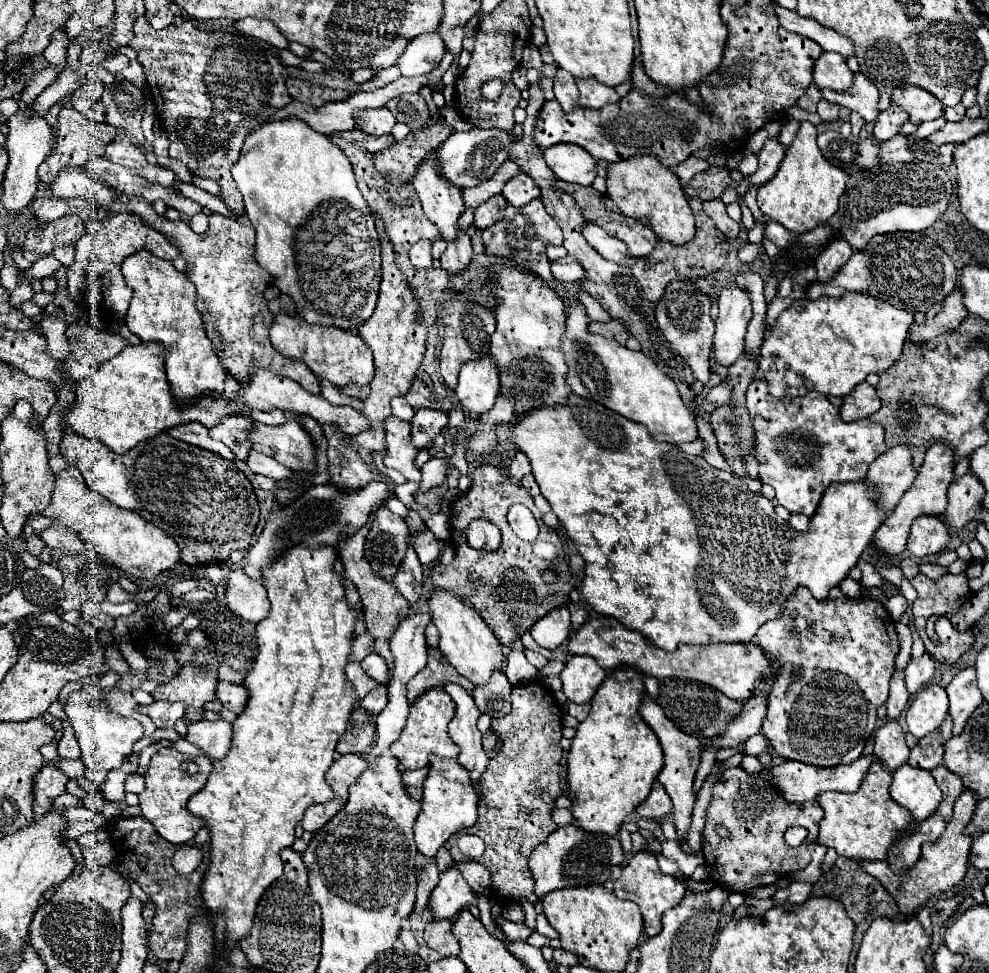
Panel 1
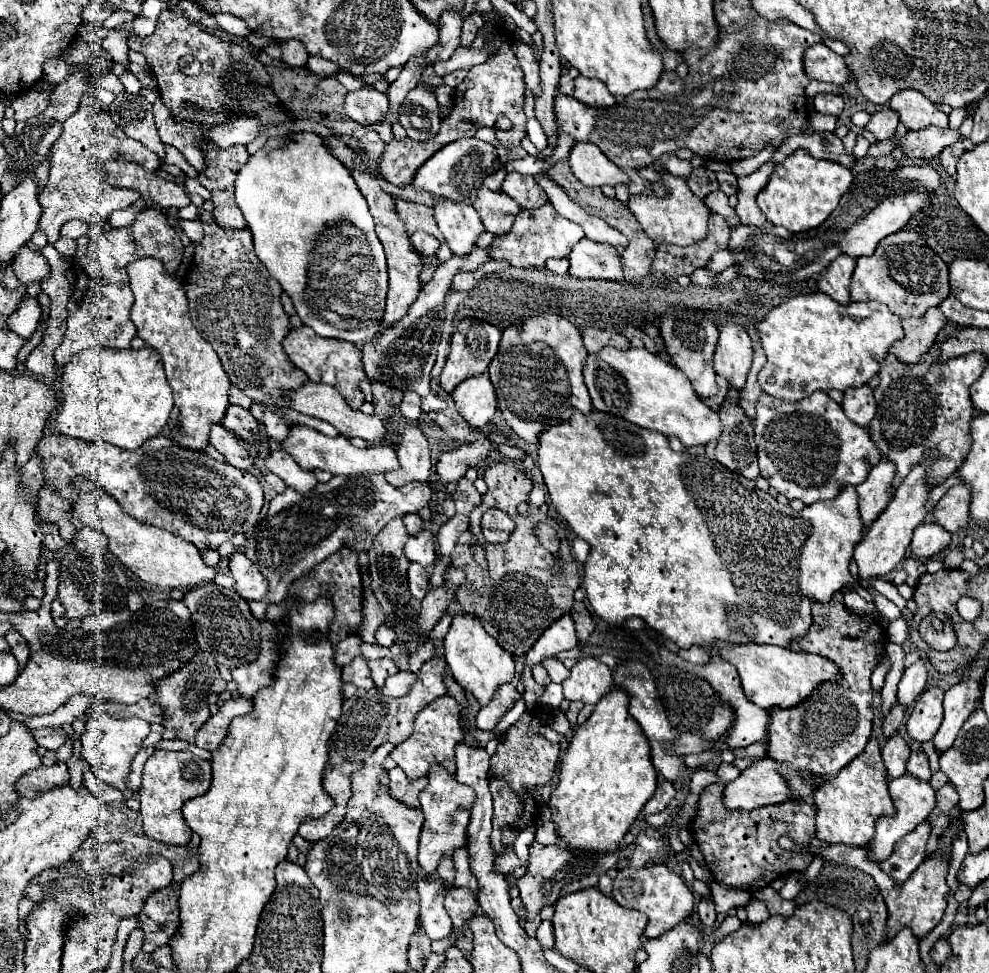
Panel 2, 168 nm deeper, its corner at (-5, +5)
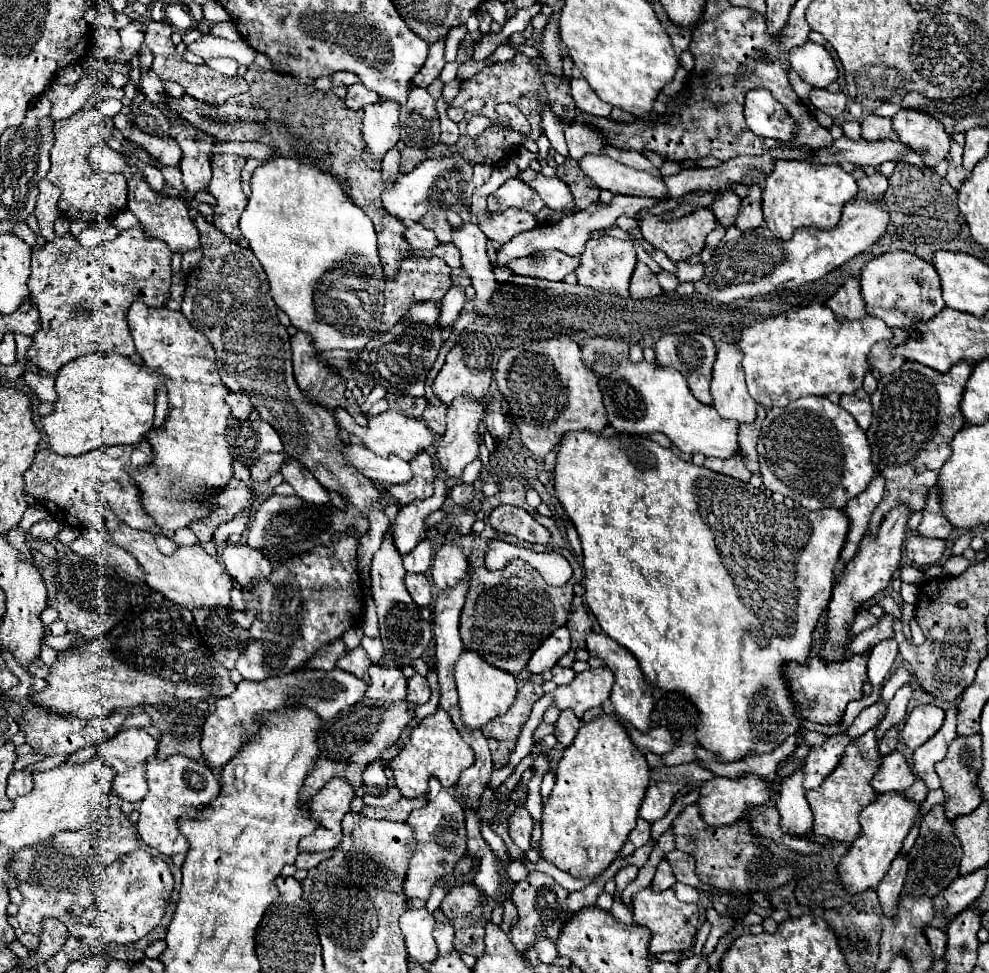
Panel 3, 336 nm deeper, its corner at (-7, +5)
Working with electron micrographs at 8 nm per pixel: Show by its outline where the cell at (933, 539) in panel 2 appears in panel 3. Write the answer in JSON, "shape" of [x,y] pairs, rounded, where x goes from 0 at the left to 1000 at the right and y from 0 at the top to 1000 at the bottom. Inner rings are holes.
{"shape":[[[920,549],[916,553],[916,569],[922,576],[922,580],[938,584],[944,582],[957,565],[957,557],[950,553],[938,553],[930,549]]]}

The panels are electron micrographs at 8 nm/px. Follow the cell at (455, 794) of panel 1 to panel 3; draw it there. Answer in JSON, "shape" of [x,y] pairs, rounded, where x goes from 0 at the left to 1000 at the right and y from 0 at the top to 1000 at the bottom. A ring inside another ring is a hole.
{"shape":[[[435,800],[435,814],[433,814],[433,826],[429,830],[423,830],[415,837],[413,845],[421,853],[423,869],[419,874],[419,880],[415,882],[411,906],[408,906],[408,919],[411,923],[425,923],[433,925],[435,915],[439,906],[451,898],[459,896],[459,890],[469,882],[471,878],[471,849],[469,849],[469,830],[465,824],[445,806],[443,800]]]}

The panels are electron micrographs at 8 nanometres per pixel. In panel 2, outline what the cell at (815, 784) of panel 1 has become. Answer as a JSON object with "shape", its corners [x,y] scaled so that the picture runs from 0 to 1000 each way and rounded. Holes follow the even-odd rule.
{"shape":[[[779,779],[758,785],[744,802],[732,808],[732,828],[736,832],[762,832],[764,828],[795,824],[799,812],[785,789],[787,783]]]}

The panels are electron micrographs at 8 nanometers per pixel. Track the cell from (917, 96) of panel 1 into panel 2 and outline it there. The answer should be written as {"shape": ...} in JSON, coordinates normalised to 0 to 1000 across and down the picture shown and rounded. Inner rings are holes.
{"shape":[[[912,92],[900,103],[900,111],[908,117],[910,125],[918,134],[934,134],[938,129],[957,132],[959,117],[950,115],[944,105],[926,92]]]}

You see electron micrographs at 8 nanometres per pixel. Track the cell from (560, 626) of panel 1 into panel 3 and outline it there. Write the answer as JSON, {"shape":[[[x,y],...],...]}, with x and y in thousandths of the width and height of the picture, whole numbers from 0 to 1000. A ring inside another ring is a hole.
{"shape":[[[568,643],[558,654],[554,654],[554,658],[550,658],[550,662],[538,672],[532,686],[538,693],[557,689],[574,668],[576,668],[576,647]]]}

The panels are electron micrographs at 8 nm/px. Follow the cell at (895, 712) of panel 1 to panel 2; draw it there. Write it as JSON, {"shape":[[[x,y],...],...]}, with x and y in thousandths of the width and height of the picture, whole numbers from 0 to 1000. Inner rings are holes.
{"shape":[[[906,724],[906,726],[900,730],[900,734],[894,738],[894,746],[892,746],[894,758],[900,758],[900,756],[906,754],[912,738],[914,738],[914,728],[912,728],[910,724]]]}

